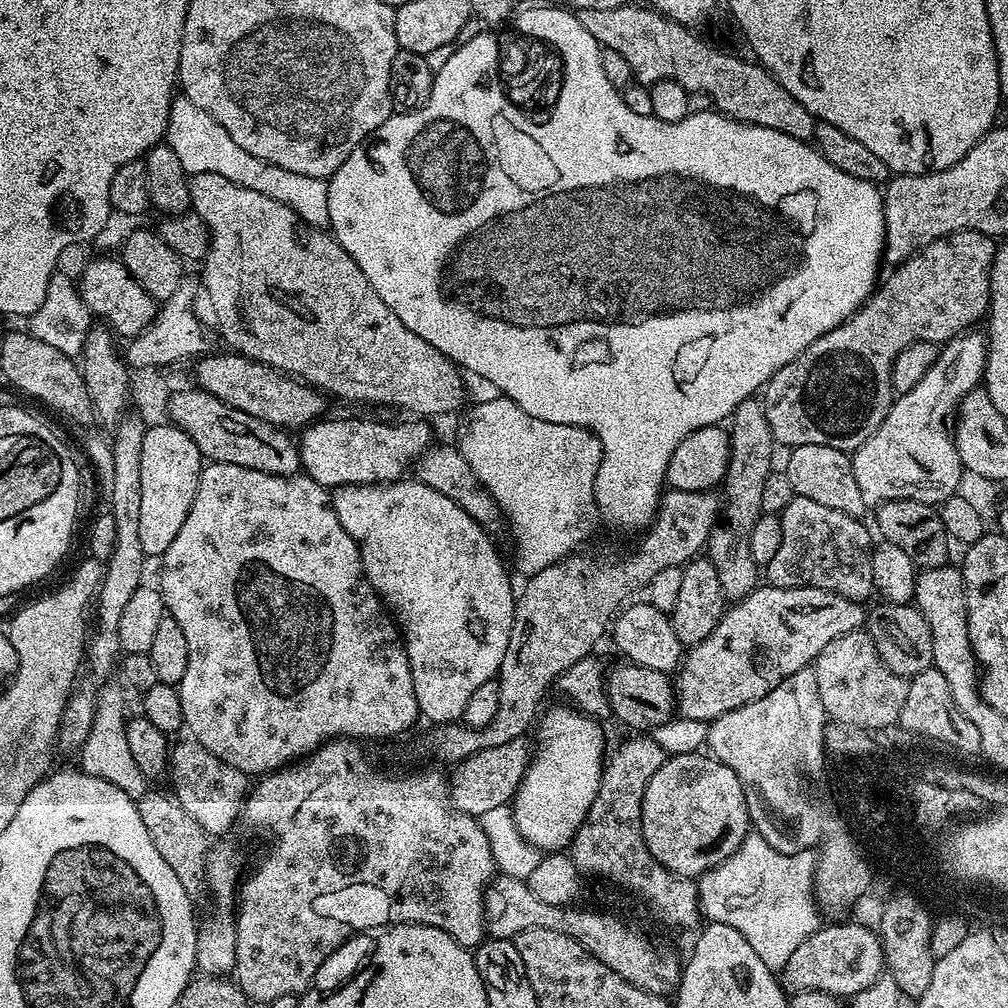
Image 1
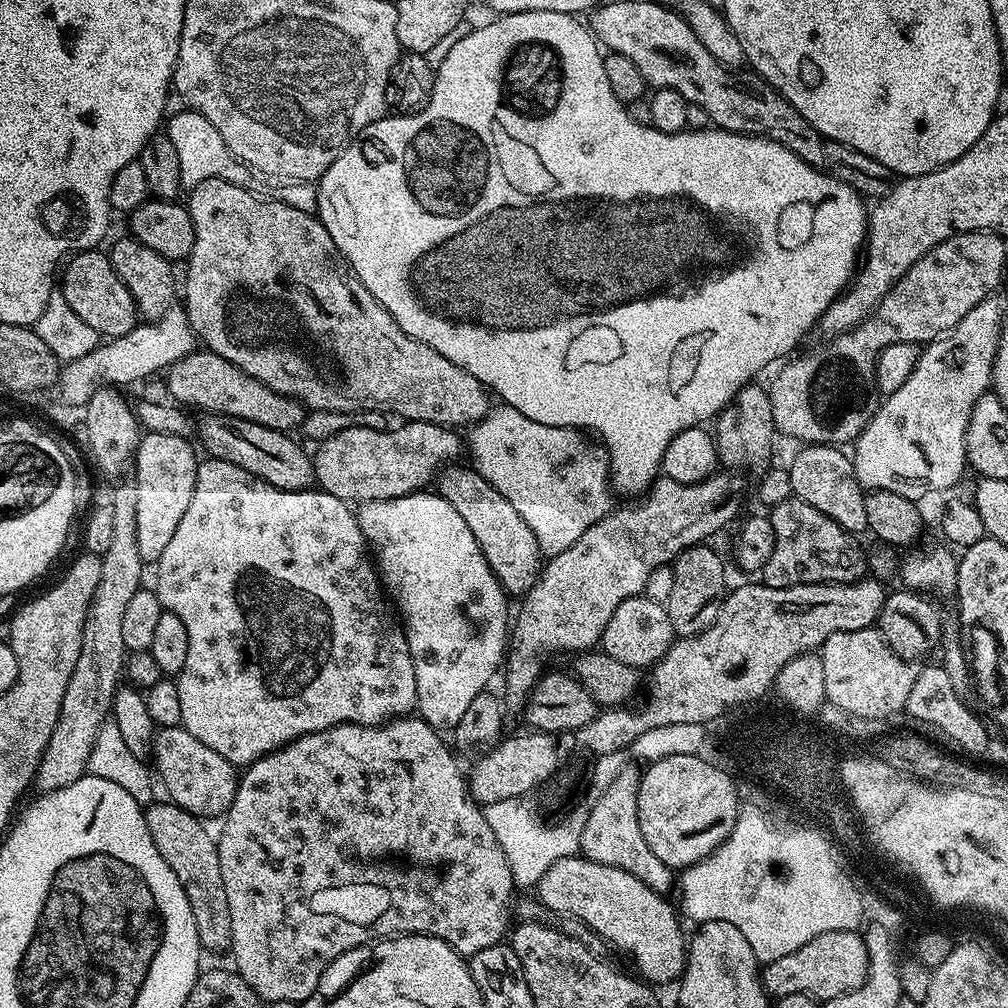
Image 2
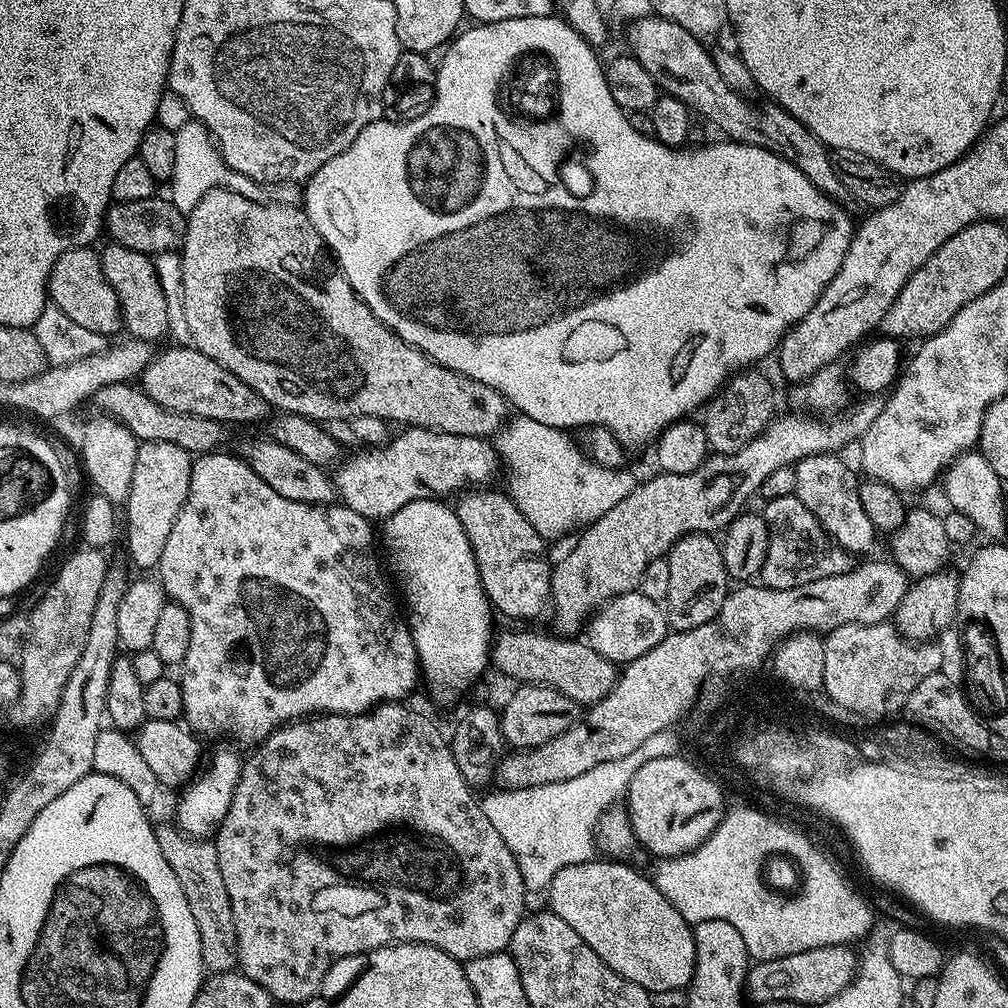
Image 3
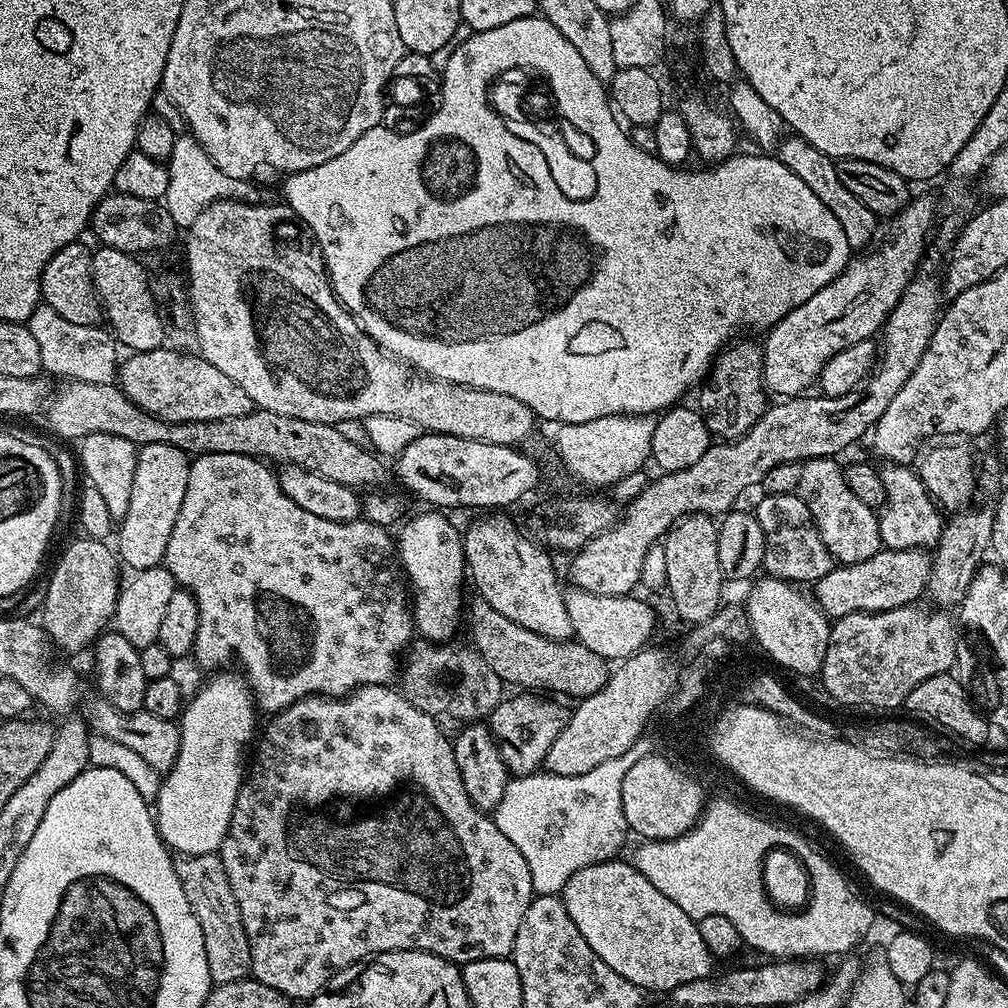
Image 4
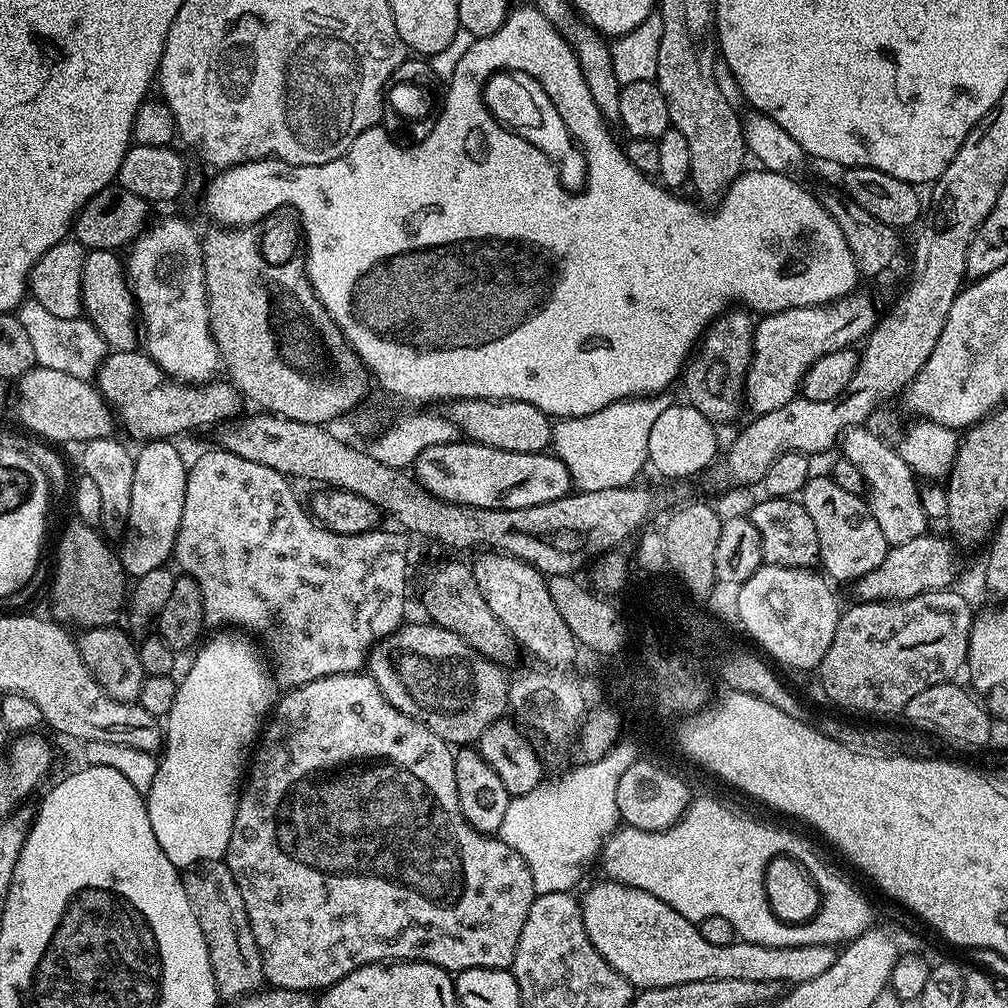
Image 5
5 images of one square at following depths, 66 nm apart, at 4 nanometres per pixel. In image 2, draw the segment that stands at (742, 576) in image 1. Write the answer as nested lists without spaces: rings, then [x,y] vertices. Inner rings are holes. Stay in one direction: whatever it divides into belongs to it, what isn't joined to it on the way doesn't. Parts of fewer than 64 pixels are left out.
[[[750,382],[746,385],[745,388],[742,390],[738,390],[738,394],[735,396],[735,398],[730,401],[727,406],[721,410],[721,412],[716,415],[715,421],[714,421],[714,427],[716,427],[716,430],[714,429],[714,439],[715,439],[715,446],[716,446],[716,459],[719,461],[721,465],[725,469],[728,470],[739,470],[741,473],[749,474],[748,472],[756,472],[755,474],[760,474],[765,471],[769,467],[770,461],[768,459],[772,456],[772,439],[777,439],[778,433],[776,431],[776,423],[774,422],[774,410],[770,406],[770,398],[768,397],[768,388],[762,386],[762,388],[759,388],[759,383],[756,382]]]

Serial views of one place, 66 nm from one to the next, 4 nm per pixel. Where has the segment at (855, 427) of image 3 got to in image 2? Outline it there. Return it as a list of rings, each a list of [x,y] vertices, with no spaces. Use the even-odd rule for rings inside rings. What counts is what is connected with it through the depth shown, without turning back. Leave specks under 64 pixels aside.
[[[716,470],[704,481],[683,485],[661,475],[652,481],[651,488],[639,497],[638,502],[625,503],[628,504],[625,508],[613,507],[612,511],[594,522],[594,526],[590,526],[590,530],[586,530],[570,550],[547,557],[534,586],[519,601],[520,609],[517,612],[515,609],[510,624],[510,643],[506,649],[506,667],[502,672],[504,684],[508,687],[507,707],[523,709],[532,688],[545,671],[544,656],[556,656],[559,652],[579,654],[595,649],[601,643],[614,610],[624,599],[641,595],[646,578],[650,578],[654,570],[671,565],[686,549],[711,541],[715,532],[722,531],[740,512],[740,503],[744,500],[743,479],[743,475],[731,471]]]

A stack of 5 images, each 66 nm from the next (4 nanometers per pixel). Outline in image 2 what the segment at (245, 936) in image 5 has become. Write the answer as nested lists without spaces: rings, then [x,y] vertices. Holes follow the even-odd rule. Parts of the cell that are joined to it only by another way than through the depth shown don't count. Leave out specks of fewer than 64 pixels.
[[[153,802],[143,809],[144,828],[150,830],[152,844],[158,846],[161,860],[174,870],[176,882],[186,890],[190,910],[198,930],[200,947],[205,953],[227,953],[232,947],[230,906],[226,902],[226,886],[222,882],[222,866],[218,866],[216,840],[203,828],[201,817],[193,816],[171,802]]]

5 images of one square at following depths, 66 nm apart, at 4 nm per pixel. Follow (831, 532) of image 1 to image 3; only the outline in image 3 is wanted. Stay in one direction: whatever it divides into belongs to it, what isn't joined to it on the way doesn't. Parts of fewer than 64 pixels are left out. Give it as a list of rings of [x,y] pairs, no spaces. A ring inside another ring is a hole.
[[[796,495],[774,498],[767,503],[770,510],[762,510],[762,515],[770,516],[768,553],[758,577],[763,587],[790,590],[822,578],[834,578],[834,574],[846,574],[854,567],[853,553],[836,544]]]

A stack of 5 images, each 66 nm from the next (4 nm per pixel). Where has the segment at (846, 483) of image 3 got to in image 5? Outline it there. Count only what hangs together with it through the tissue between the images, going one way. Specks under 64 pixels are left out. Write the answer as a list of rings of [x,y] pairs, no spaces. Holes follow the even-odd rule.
[[[813,474],[804,487],[802,503],[806,514],[810,514],[814,522],[820,547],[818,564],[829,581],[861,580],[863,576],[870,574],[870,570],[874,570],[874,566],[878,566],[878,562],[882,562],[882,558],[886,558],[890,546],[882,535],[874,514],[868,509],[864,496],[855,496],[850,494],[850,490],[842,490],[842,486],[838,486],[831,475]]]

